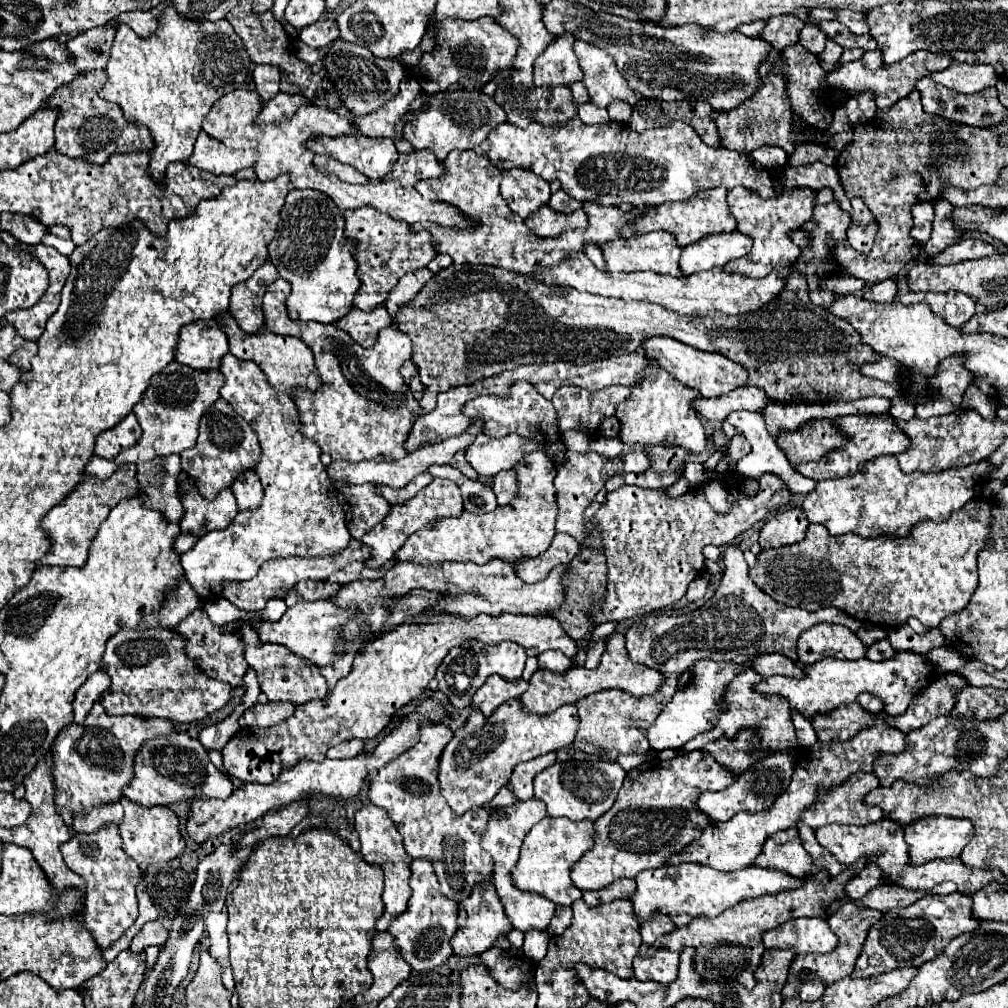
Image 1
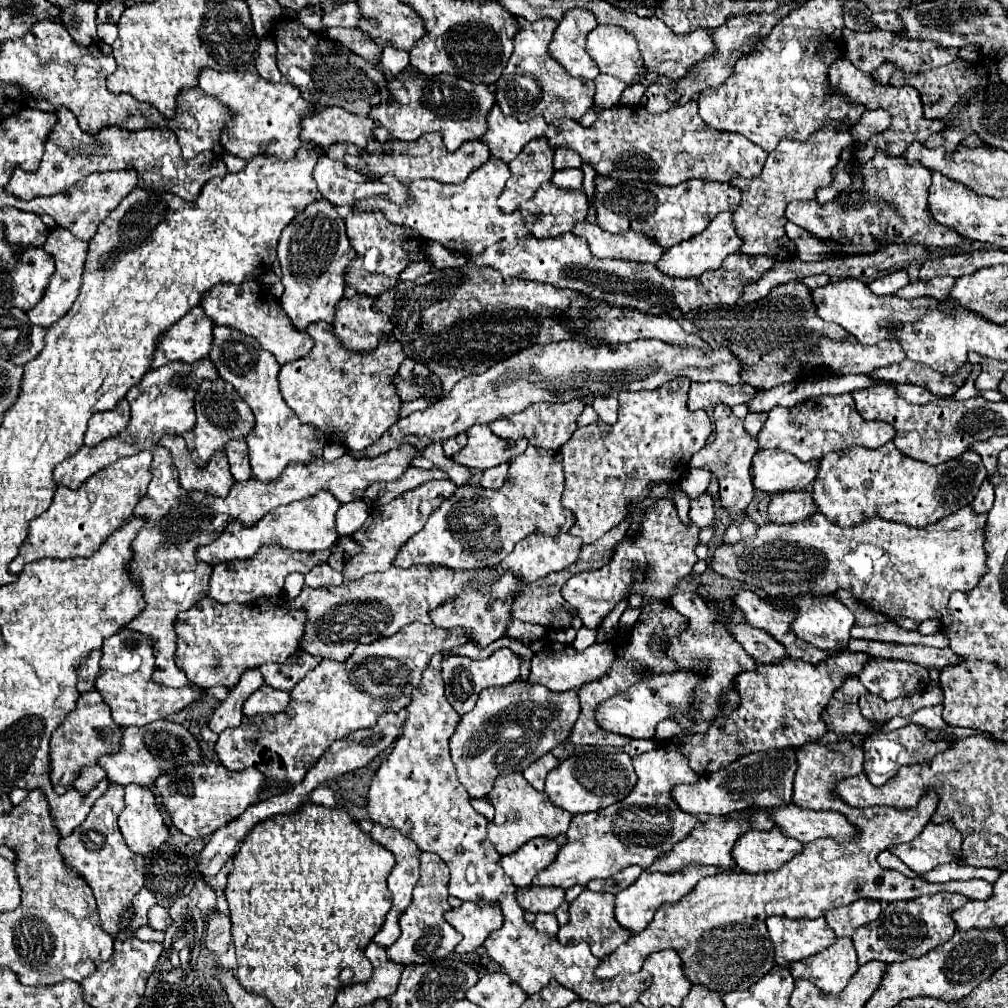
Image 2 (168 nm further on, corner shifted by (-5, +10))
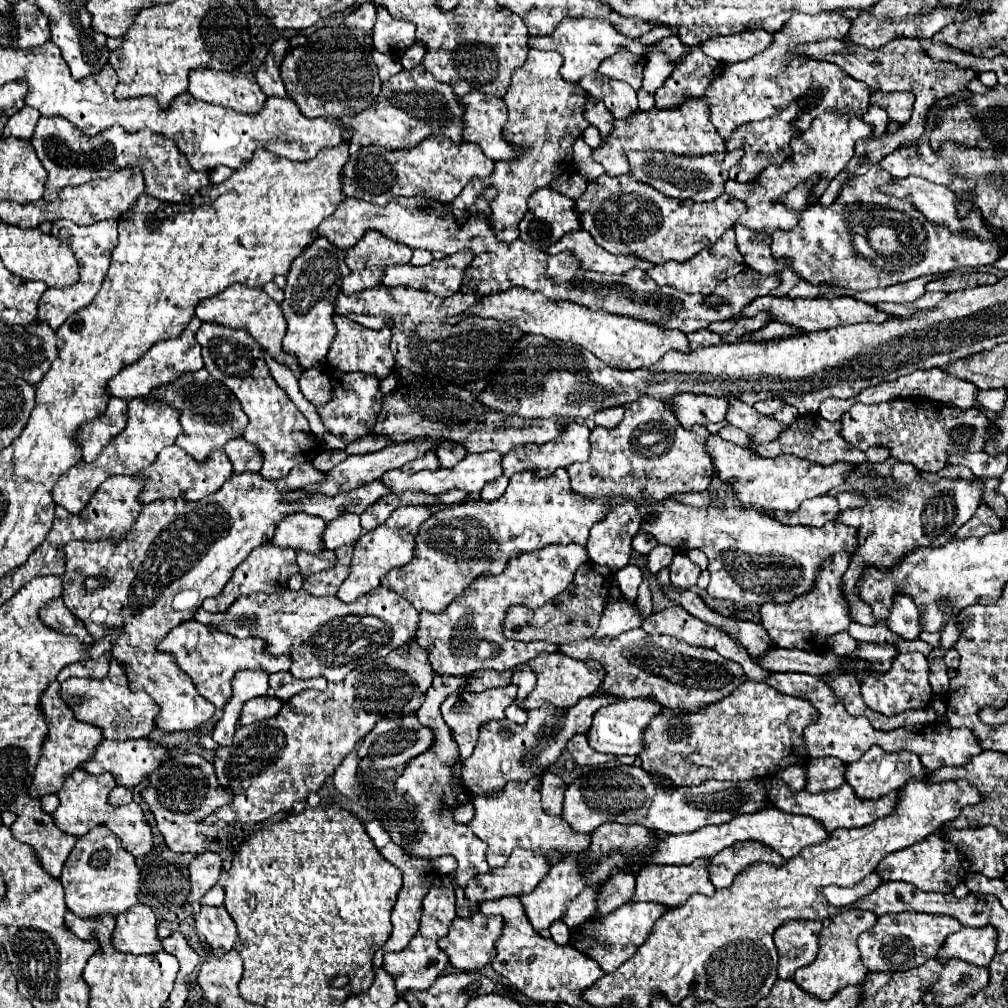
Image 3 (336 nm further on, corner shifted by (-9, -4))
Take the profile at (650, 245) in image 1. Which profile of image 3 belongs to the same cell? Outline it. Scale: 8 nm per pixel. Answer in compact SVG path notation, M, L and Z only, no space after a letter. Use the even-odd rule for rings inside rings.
M586 230L564 234L554 246L548 248L548 254L558 254L558 252L566 252L566 250L572 250L580 258L582 268L596 270L602 274L604 272L622 274L630 268L642 268L642 270L654 268L652 262L640 260L638 256L614 256L614 254L606 252L592 240L592 236Z

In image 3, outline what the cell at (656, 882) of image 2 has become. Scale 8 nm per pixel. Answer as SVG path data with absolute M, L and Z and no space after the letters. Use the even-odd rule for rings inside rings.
M628 902L620 906L616 912L610 912L608 916L602 916L602 920L588 920L580 928L570 932L570 944L580 950L588 952L592 960L600 964L600 968L610 974L614 972L622 962L626 962L634 952L644 944L648 938L648 932L652 930L654 922L666 912L668 908L660 908L660 904L648 904L648 902Z

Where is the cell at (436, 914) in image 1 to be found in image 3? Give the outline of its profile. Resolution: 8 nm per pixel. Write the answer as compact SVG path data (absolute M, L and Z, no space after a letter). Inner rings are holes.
M442 876L442 884L440 886L432 886L428 890L428 894L422 900L422 920L420 920L420 930L412 936L410 944L400 950L400 952L390 952L384 954L384 970L388 974L392 974L392 978L396 980L396 988L398 992L406 992L406 990L426 990L446 968L448 968L448 956L444 956L444 952L440 952L438 948L438 940L448 934L448 928L452 924L452 920L456 918L454 912L454 886L452 882L448 882Z

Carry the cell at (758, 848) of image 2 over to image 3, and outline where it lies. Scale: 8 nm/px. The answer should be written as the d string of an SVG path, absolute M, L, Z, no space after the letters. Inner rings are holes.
M738 842L710 858L710 880L716 888L728 888L734 882L734 876L756 862L784 866L784 858L768 846L760 842Z

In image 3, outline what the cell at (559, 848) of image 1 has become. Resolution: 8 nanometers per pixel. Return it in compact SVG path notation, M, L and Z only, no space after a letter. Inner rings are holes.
M516 848L508 858L506 866L474 876L466 886L466 898L470 902L482 902L510 894L530 894L532 888L536 888L538 882L548 874L550 868L552 864L548 858L532 856L528 850Z

